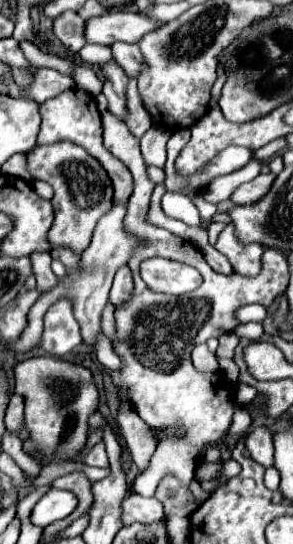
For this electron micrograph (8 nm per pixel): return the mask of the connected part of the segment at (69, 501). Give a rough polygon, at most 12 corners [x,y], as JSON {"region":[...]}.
{"region":[[48,489],[32,511],[32,523],[46,527],[68,517],[78,497]]}

